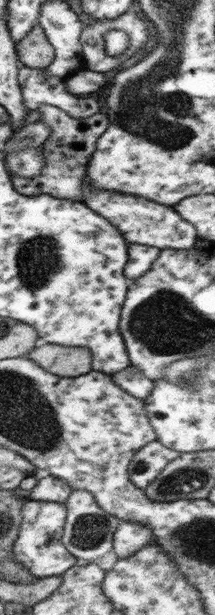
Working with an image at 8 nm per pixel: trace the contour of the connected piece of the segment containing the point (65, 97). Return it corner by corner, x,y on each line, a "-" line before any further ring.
19,67
18,82
26,109
37,110
40,105
52,105
64,110
71,118
86,119
100,112
98,102
93,98
78,99
66,90
65,79
46,76
43,69

